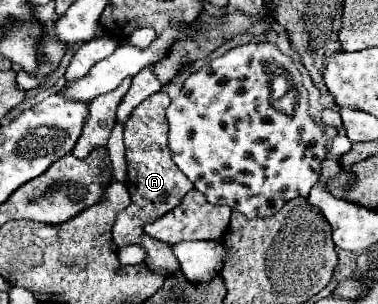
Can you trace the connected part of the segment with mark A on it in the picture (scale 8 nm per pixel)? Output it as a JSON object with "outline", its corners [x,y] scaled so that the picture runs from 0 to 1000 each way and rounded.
{"outline":[[[421,299],[389,319],[373,345],[362,345],[331,405],[331,523],[336,523],[336,563],[341,563],[331,609],[347,635],[347,674],[310,707],[310,727],[299,740],[304,806],[310,813],[331,813],[331,806],[378,813],[389,832],[384,872],[394,878],[394,891],[421,898],[431,911],[447,911],[452,898],[474,891],[468,852],[447,799],[399,786],[394,773],[384,773],[378,747],[389,734],[415,727],[452,688],[463,688],[479,668],[484,641],[511,622],[511,602],[458,536],[452,497],[442,484],[442,431],[447,431],[442,385],[437,385],[442,352],[447,352],[447,313],[437,299]]]}

